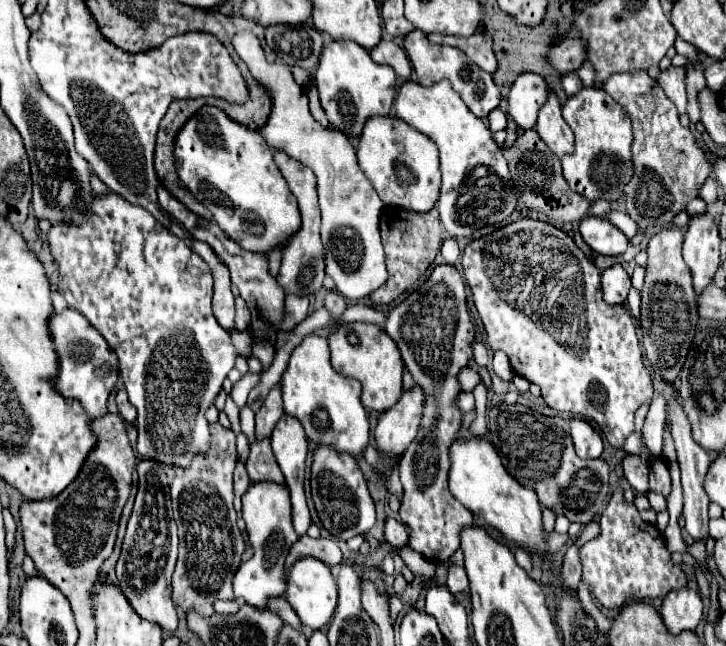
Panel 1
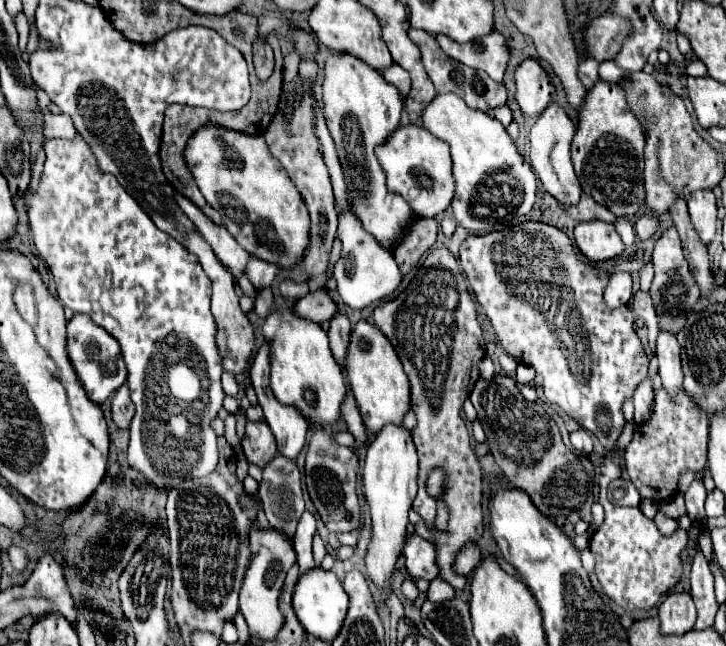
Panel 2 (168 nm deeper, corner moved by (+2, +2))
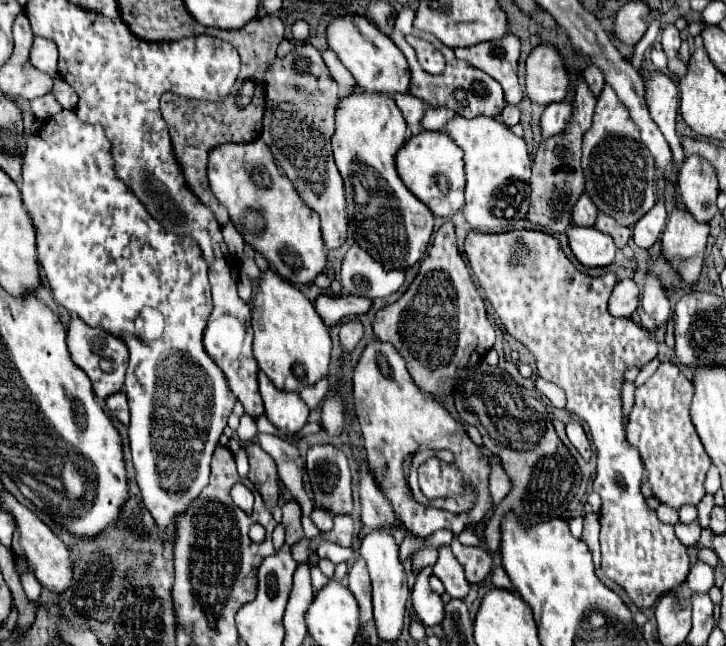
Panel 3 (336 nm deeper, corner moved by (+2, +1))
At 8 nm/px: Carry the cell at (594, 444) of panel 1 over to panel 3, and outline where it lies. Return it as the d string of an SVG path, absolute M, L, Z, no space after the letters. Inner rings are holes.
M569 422L567 424L567 438L571 440L571 444L581 452L581 456L585 458L585 460L589 460L591 458L591 446L589 446L589 440L587 440L587 436L585 436L585 430L583 430L583 426L579 424L579 422Z

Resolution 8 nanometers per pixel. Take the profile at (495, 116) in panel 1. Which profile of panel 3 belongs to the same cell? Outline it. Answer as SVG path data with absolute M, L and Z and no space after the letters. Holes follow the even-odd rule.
M505 106L503 108L503 112L501 112L501 120L503 120L503 124L505 126L515 126L517 122L519 122L519 116L521 116L521 112L519 112L519 106Z

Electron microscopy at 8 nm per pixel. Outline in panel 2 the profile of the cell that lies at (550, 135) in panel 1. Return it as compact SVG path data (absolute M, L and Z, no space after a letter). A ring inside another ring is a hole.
M551 103L537 119L537 123L531 127L529 137L531 137L531 167L535 169L537 177L541 179L545 191L555 197L561 205L573 207L581 199L581 185L579 179L573 173L573 163L571 163L571 139L575 133L575 123L569 119L569 115L555 103Z

